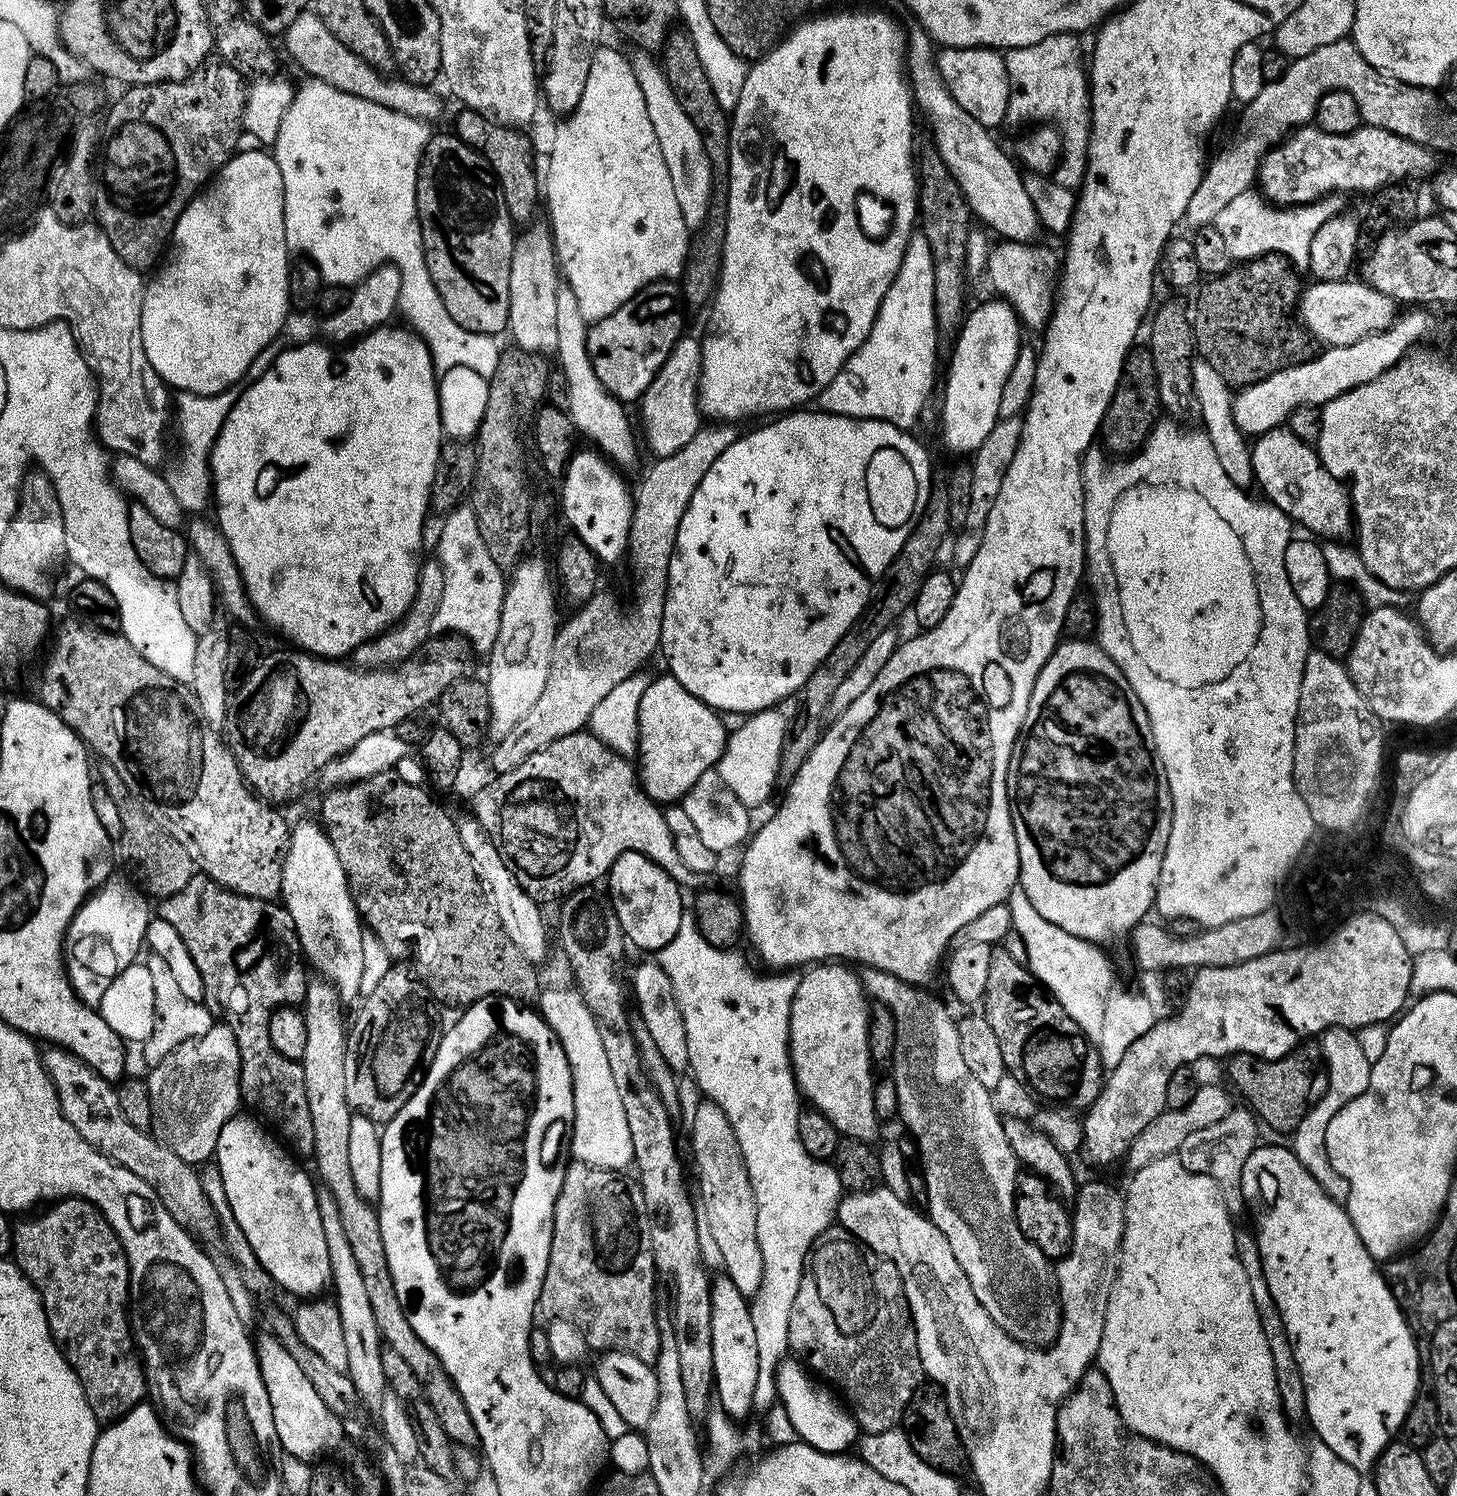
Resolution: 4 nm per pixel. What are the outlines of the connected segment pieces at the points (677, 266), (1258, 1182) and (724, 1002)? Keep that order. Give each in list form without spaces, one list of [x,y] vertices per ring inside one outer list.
[[[597,48],[590,62],[586,90],[582,90],[582,98],[578,98],[577,108],[569,113],[561,124],[564,125],[557,130],[556,137],[552,140],[552,153],[548,156],[548,173],[545,176],[543,173],[542,176],[542,196],[546,204],[548,200],[547,219],[550,221],[552,241],[556,243],[556,258],[563,283],[570,285],[574,298],[578,298],[578,310],[582,318],[591,322],[606,318],[606,314],[614,314],[618,306],[625,304],[644,285],[665,278],[676,278],[679,272],[683,273],[686,268],[686,257],[690,252],[690,229],[686,222],[682,222],[682,210],[678,210],[678,202],[674,199],[674,182],[670,182],[670,170],[666,170],[662,150],[658,150],[658,138],[654,138],[654,126],[650,126],[650,114],[646,114],[646,98],[642,98],[642,86],[638,86],[638,78],[634,78],[632,62],[627,55],[624,57],[616,48]]]
[[[1276,1144],[1258,1146],[1246,1158],[1246,1166],[1242,1166],[1242,1186],[1240,1187],[1244,1195],[1245,1205],[1252,1208],[1252,1216],[1256,1219],[1257,1228],[1254,1228],[1256,1245],[1260,1248],[1262,1266],[1266,1274],[1266,1286],[1270,1286],[1270,1294],[1274,1297],[1274,1302],[1282,1314],[1282,1322],[1286,1326],[1286,1338],[1290,1338],[1290,1346],[1294,1346],[1294,1359],[1298,1361],[1298,1370],[1302,1370],[1302,1386],[1306,1386],[1306,1410],[1308,1411],[1307,1423],[1312,1423],[1312,1428],[1316,1431],[1315,1439],[1321,1444],[1325,1444],[1342,1462],[1350,1462],[1356,1471],[1364,1474],[1366,1470],[1375,1469],[1376,1460],[1387,1450],[1388,1445],[1393,1443],[1392,1436],[1401,1431],[1404,1427],[1404,1419],[1410,1410],[1410,1406],[1416,1399],[1420,1388],[1420,1360],[1422,1364],[1422,1352],[1416,1349],[1417,1337],[1408,1326],[1404,1318],[1404,1312],[1398,1306],[1398,1302],[1392,1296],[1392,1291],[1388,1288],[1388,1282],[1384,1279],[1384,1273],[1378,1267],[1377,1261],[1373,1260],[1372,1255],[1363,1245],[1362,1238],[1358,1238],[1357,1230],[1354,1230],[1354,1222],[1348,1217],[1348,1210],[1345,1205],[1334,1202],[1314,1182],[1314,1178],[1298,1162],[1295,1151],[1291,1147],[1279,1148]]]
[[[686,914],[678,926],[678,934],[670,938],[670,942],[658,953],[659,966],[669,975],[670,982],[673,983],[674,994],[677,998],[677,1004],[680,1007],[682,1020],[685,1022],[686,1030],[686,1048],[689,1050],[688,1067],[690,1075],[696,1079],[696,1084],[705,1092],[707,1099],[711,1103],[717,1104],[726,1114],[730,1122],[732,1132],[737,1138],[737,1146],[740,1147],[741,1157],[744,1159],[745,1168],[749,1174],[749,1180],[752,1183],[753,1196],[757,1204],[757,1242],[761,1247],[762,1266],[764,1267],[764,1276],[760,1288],[757,1290],[754,1303],[751,1305],[752,1321],[754,1322],[754,1334],[758,1334],[758,1366],[760,1367],[760,1384],[771,1385],[774,1380],[776,1365],[785,1359],[789,1351],[788,1346],[788,1327],[790,1326],[790,1306],[794,1306],[794,1297],[798,1295],[798,1286],[802,1282],[804,1266],[808,1258],[808,1249],[816,1241],[816,1236],[829,1227],[830,1219],[836,1210],[836,1205],[842,1199],[842,1189],[840,1186],[840,1175],[836,1172],[831,1163],[823,1160],[816,1160],[811,1157],[803,1148],[799,1141],[798,1134],[798,1114],[802,1110],[802,1100],[798,1095],[796,1087],[796,1077],[792,1075],[792,1059],[788,1057],[788,1023],[790,1022],[790,1006],[794,1002],[794,994],[798,990],[800,976],[796,974],[768,974],[772,976],[756,976],[752,968],[744,965],[744,960],[739,956],[739,951],[725,950],[710,946],[706,938],[698,930],[696,921],[691,915]]]

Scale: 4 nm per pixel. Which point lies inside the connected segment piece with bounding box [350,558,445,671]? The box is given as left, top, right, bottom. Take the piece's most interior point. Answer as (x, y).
(400, 642)

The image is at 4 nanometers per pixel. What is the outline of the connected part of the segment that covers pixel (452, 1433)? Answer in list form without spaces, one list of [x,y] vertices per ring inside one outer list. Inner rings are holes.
[[[323,978],[313,979],[309,983],[302,1011],[304,1021],[306,1022],[306,1054],[302,1054],[300,1064],[305,1071],[306,1099],[309,1103],[310,1117],[314,1126],[314,1161],[316,1160],[315,1175],[320,1175],[319,1183],[334,1194],[334,1202],[338,1202],[338,1215],[342,1218],[342,1226],[346,1233],[346,1239],[350,1242],[350,1250],[354,1258],[358,1261],[358,1271],[362,1273],[362,1279],[366,1285],[366,1294],[370,1297],[370,1307],[374,1309],[374,1322],[378,1322],[380,1335],[383,1343],[402,1354],[406,1362],[410,1365],[410,1370],[414,1370],[414,1375],[418,1377],[418,1382],[422,1382],[422,1390],[426,1390],[426,1398],[430,1406],[434,1406],[434,1414],[438,1414],[438,1422],[442,1422],[442,1430],[452,1439],[453,1445],[464,1444],[467,1447],[475,1449],[480,1443],[474,1418],[470,1418],[470,1410],[466,1410],[466,1402],[462,1402],[462,1394],[458,1394],[458,1386],[446,1374],[438,1354],[414,1334],[410,1327],[410,1322],[406,1322],[406,1314],[402,1310],[402,1302],[398,1302],[398,1294],[394,1290],[394,1278],[388,1269],[386,1262],[386,1246],[382,1242],[380,1233],[380,1217],[377,1209],[371,1203],[358,1194],[358,1186],[354,1186],[354,1178],[350,1175],[350,1122],[354,1118],[352,1108],[346,1102],[346,1016],[340,1009],[342,997],[333,984],[329,984]]]

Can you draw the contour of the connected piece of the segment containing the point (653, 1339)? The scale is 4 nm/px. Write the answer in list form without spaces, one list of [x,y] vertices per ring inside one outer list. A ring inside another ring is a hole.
[[[572,1162],[565,1167],[562,1190],[556,1199],[556,1220],[558,1226],[553,1227],[552,1241],[550,1242],[550,1258],[546,1266],[546,1274],[542,1278],[542,1290],[540,1291],[540,1303],[538,1305],[539,1315],[544,1315],[545,1321],[561,1320],[571,1322],[573,1326],[578,1326],[582,1338],[586,1338],[589,1349],[597,1353],[606,1352],[627,1352],[629,1356],[638,1358],[642,1362],[655,1365],[656,1356],[659,1354],[660,1346],[660,1326],[658,1322],[658,1312],[656,1312],[656,1279],[658,1273],[652,1261],[650,1222],[648,1221],[646,1204],[643,1201],[643,1190],[639,1183],[632,1182],[627,1188],[624,1185],[623,1175],[619,1171],[597,1168],[595,1164],[585,1164],[583,1162]]]

